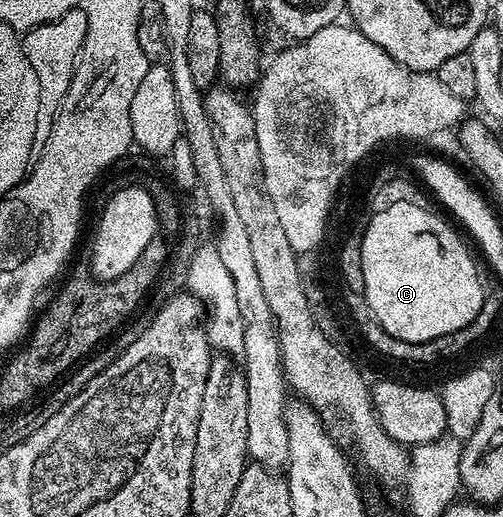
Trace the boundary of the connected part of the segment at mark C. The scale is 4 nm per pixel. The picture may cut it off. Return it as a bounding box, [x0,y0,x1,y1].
[361,202,484,342]

